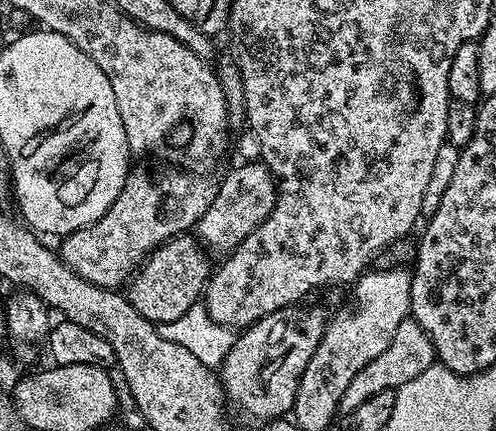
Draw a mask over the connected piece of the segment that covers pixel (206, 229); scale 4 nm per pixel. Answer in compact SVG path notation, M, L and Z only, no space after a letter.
M242 162L239 167L235 168L225 180L220 180L217 192L215 193L215 201L211 201L211 205L207 209L207 213L203 213L203 217L198 221L195 228L195 235L198 240L206 248L214 247L221 253L234 251L244 239L260 225L266 217L273 212L273 206L277 200L277 192L279 184L273 178L273 174L264 163L258 162Z

